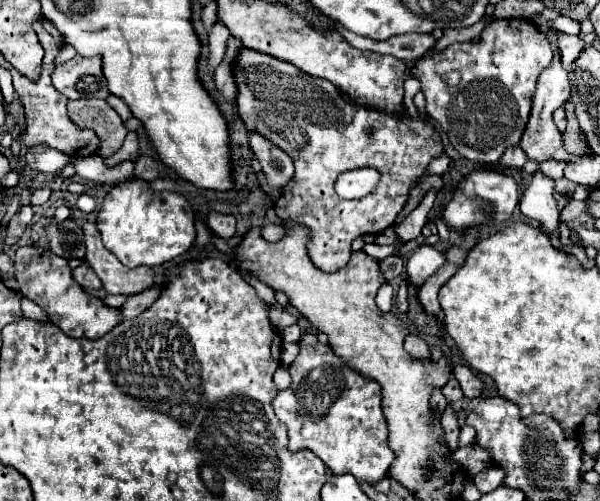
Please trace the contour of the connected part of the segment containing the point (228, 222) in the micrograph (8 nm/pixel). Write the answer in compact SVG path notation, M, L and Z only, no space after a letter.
M210 213L208 219L208 229L220 237L220 239L232 239L234 233L236 233L236 219L232 215L218 215L218 213Z

